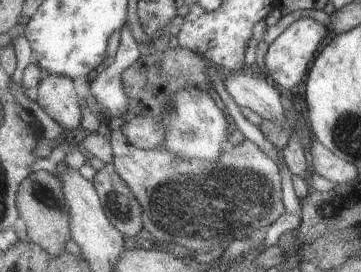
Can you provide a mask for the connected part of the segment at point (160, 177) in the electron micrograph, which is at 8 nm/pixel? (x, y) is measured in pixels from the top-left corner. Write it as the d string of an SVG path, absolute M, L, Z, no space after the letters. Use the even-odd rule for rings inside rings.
M105 120L103 124L109 132L113 154L115 154L111 164L139 202L145 232L149 230L159 242L181 244L197 252L211 250L215 246L229 246L233 240L247 238L253 232L267 230L281 214L283 216L287 214L283 206L283 176L279 172L277 162L249 140L243 140L235 148L227 146L227 152L217 164L207 160L187 162L167 150L139 150L127 142L127 138L119 132L117 126Z

